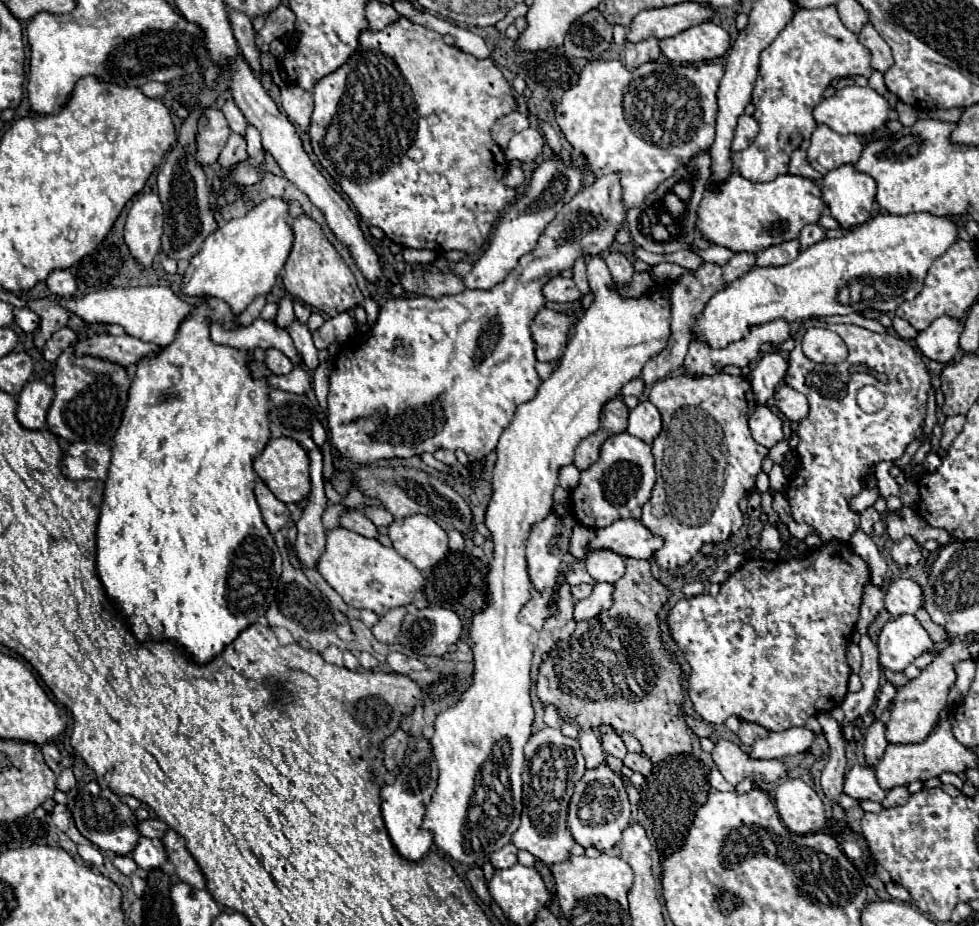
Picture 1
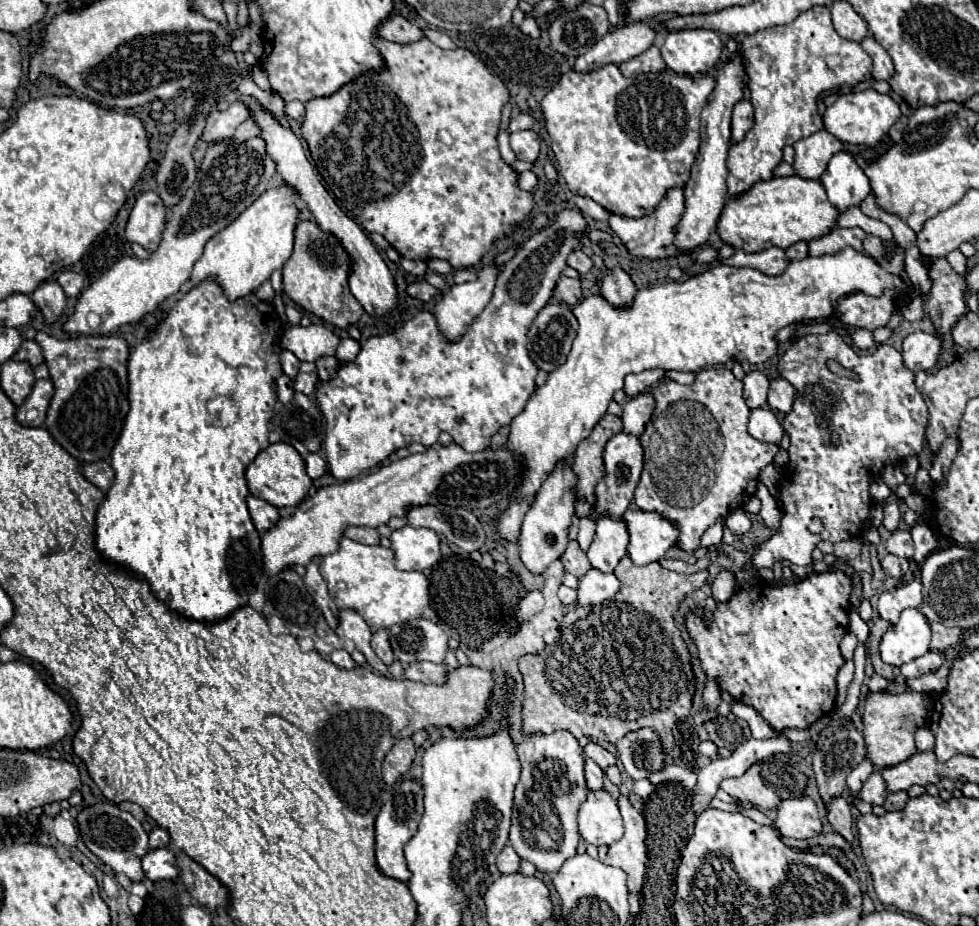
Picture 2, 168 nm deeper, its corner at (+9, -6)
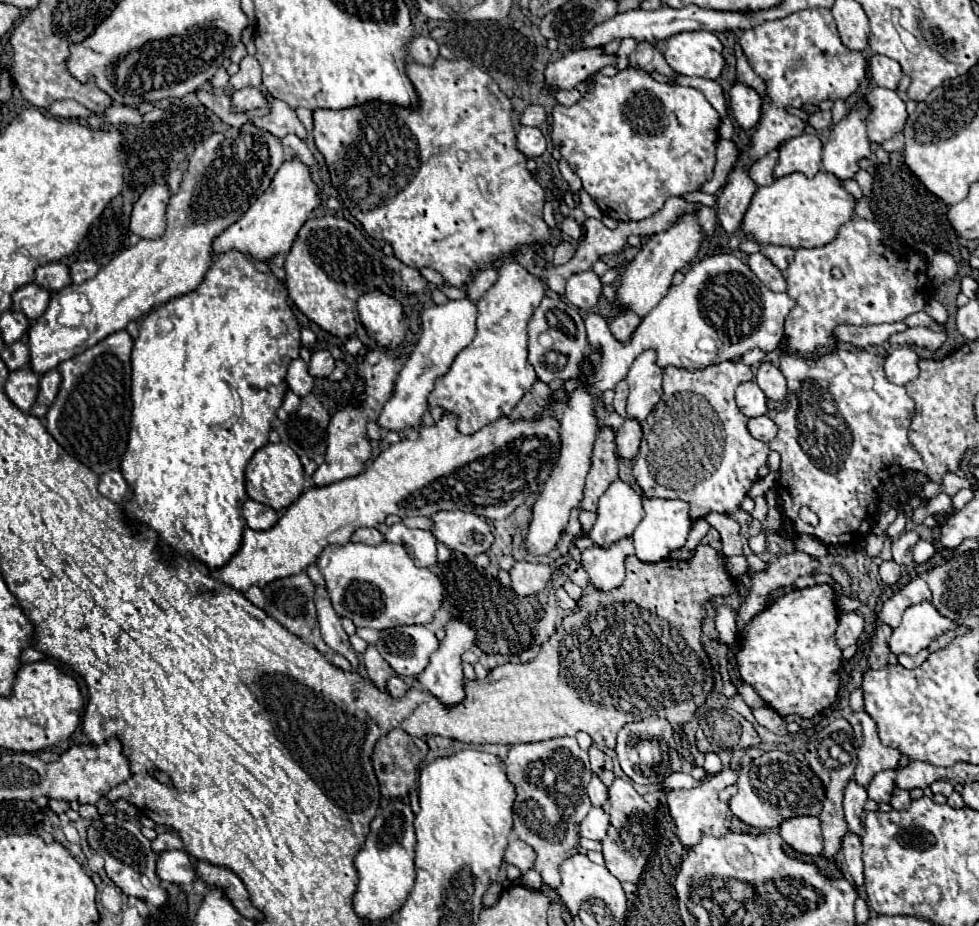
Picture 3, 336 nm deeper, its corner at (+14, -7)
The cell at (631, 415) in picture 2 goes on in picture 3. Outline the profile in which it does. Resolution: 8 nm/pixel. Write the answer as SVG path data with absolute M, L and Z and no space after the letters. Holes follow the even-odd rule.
M646 349L636 357L626 377L630 385L626 405L628 417L634 417L638 421L644 421L648 417L652 407L662 397L662 373L664 369L658 367L654 349Z

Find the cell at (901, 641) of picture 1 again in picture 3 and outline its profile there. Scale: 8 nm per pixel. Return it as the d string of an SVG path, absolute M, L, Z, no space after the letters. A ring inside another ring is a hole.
M924 601L906 609L900 627L892 631L890 649L896 655L900 653L916 655L942 633L954 631L958 627L960 623L956 623L950 617L944 617L930 601Z

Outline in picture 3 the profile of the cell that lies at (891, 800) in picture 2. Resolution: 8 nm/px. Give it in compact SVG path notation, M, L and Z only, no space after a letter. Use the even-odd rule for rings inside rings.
M896 789L890 805L892 805L894 809L902 811L902 809L908 809L908 807L910 807L910 801L912 801L912 799L910 799L910 791L906 791L906 789Z

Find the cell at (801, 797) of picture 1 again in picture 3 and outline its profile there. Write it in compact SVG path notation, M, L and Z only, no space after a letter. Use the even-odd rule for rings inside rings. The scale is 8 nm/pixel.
M794 817L780 825L780 837L798 853L818 857L822 853L822 829L816 817Z

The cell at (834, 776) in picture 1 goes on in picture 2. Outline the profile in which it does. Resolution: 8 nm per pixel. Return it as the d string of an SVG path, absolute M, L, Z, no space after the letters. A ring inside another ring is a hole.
M835 796L827 802L827 820L849 842L853 840L853 820L851 820L849 804L841 796Z

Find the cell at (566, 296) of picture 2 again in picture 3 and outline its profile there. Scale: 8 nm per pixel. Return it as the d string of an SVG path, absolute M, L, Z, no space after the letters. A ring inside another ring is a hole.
M582 271L582 273L574 273L568 279L566 285L566 299L580 307L580 309L590 309L598 303L602 293L602 281L594 271Z

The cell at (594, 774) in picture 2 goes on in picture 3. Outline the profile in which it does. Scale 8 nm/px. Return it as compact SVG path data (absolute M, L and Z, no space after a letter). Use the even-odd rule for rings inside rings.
M594 775L588 785L588 797L594 807L604 807L608 801L608 787Z

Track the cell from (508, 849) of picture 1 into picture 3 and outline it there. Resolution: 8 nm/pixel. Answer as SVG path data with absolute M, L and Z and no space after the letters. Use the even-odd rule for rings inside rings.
M514 839L514 841L508 843L508 849L506 849L506 853L504 853L504 859L506 859L506 863L516 865L516 867L520 867L522 873L526 873L528 869L532 869L534 859L536 859L536 853L534 853L534 849L532 849L528 843L524 843L522 839Z

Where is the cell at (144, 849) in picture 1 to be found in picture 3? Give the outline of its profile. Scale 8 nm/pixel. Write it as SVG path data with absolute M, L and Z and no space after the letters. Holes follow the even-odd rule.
M164 851L158 857L158 877L168 883L190 885L196 879L196 871L186 851Z

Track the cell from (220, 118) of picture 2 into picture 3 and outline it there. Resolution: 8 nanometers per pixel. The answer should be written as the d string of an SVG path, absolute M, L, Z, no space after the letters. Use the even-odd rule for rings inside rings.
M244 87L232 93L232 109L236 113L254 111L260 107L266 107L270 103L272 95L264 95L260 87Z

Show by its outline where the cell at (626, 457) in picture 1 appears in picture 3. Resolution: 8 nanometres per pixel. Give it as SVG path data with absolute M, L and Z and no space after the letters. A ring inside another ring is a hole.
M626 419L622 427L616 431L616 445L618 445L618 455L624 459L634 459L638 455L642 439L642 427L636 419Z

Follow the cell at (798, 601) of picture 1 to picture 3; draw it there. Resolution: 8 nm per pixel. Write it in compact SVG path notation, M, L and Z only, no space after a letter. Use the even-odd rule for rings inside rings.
M816 585L792 589L758 613L748 629L738 635L740 649L736 663L742 681L750 683L780 715L796 713L804 719L812 719L836 701L840 687L838 669L842 665L842 649L834 639L836 625L838 607L832 587Z

